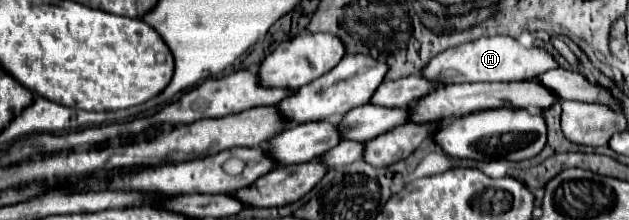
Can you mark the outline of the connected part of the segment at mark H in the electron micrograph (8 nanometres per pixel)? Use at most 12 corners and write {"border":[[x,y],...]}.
{"border":[[512,37],[446,49],[428,81],[526,81],[558,63]]}

